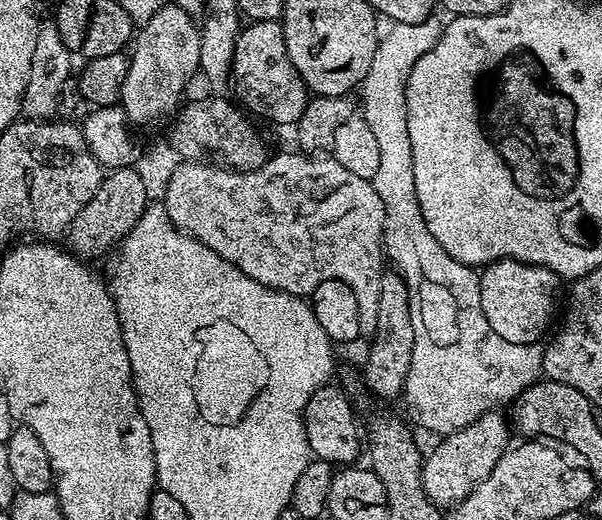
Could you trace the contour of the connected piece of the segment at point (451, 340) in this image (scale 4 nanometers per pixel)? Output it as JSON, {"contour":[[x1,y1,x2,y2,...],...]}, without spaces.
{"contour":[[437,18,414,24,393,24,390,32,378,39,375,58,371,58,371,70,367,70,367,78,363,78,359,93,361,104,365,107,363,118,371,126,371,134,375,134,375,146,379,146,379,170,375,170,375,178,371,183,385,211,383,252,388,259,390,256,397,263,394,264,396,271,405,277,405,285,409,287,411,322,415,326,415,346,405,379,403,401,409,407,408,419,418,429,421,427,429,432,438,432,436,435,444,438,458,428,475,422,483,414,500,409,500,404,508,400,509,403,516,401,522,392,542,379,543,348,540,343,507,342,507,338,499,338,499,334,491,330,483,314,480,275,470,265,451,258,451,254,447,254,447,250,443,250,443,246,431,238,431,230,427,230,427,222,423,222,423,210,419,210,419,198,415,194,415,170,411,162,411,134,407,134,405,91,407,78,415,62,427,54,435,42,439,42,442,27,442,21,437,21]]}

